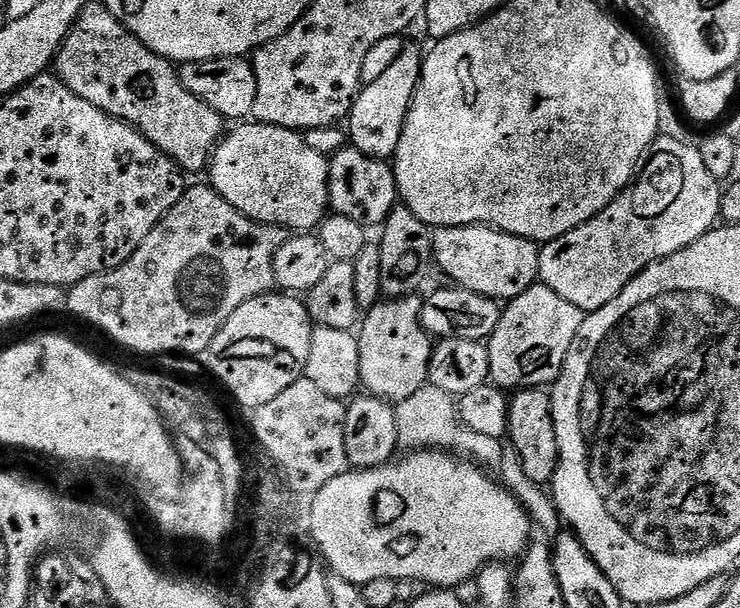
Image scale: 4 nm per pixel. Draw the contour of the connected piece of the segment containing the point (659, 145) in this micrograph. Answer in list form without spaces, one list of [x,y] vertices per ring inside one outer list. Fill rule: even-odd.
[[[657,135],[638,175],[623,192],[610,201],[594,218],[582,226],[547,241],[540,248],[539,283],[554,290],[558,298],[566,298],[570,306],[578,306],[587,314],[597,312],[606,302],[614,302],[642,270],[654,262],[698,242],[720,220],[721,181],[714,179],[702,162],[700,149],[694,145],[676,142],[672,138]]]

